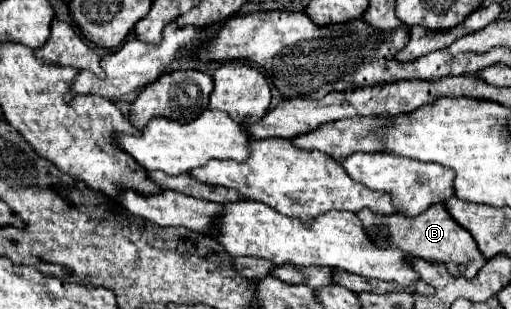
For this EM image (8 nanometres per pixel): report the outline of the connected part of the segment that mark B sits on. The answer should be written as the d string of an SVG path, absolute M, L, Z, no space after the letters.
M442 203L428 207L418 217L406 215L374 215L370 209L362 209L356 213L364 225L366 235L376 247L398 247L412 257L420 257L428 263L442 263L452 277L474 277L478 269L486 263L484 255L478 251L472 235L454 223Z

